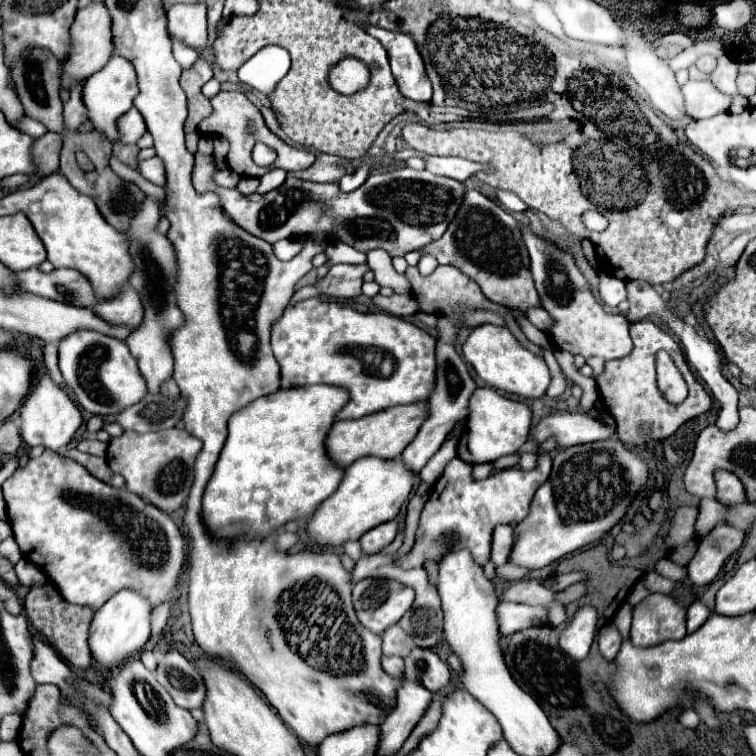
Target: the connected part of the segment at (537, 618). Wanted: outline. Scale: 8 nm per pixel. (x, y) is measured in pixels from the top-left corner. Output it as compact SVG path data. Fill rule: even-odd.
M500 602L496 606L496 618L498 618L500 634L508 636L508 634L514 634L522 628L546 624L546 610L542 610L538 606Z

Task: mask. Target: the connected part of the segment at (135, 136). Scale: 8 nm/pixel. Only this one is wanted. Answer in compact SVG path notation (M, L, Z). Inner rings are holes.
M136 108L128 110L128 124L122 120L118 122L118 132L122 144L136 144L146 134L146 124Z

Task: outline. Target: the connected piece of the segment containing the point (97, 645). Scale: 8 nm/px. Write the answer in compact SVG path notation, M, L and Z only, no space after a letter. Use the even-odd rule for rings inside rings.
M120 590L100 610L94 612L88 644L98 670L110 670L144 648L150 638L150 610L152 608L144 596L138 596L132 590Z

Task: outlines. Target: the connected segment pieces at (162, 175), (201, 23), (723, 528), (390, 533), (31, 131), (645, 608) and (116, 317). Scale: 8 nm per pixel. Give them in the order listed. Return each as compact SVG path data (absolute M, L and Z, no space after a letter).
M158 156L140 162L140 168L138 170L140 170L140 174L146 180L150 180L152 184L164 188L164 184L166 184L166 170L164 170L164 162Z
M174 4L168 10L168 30L170 34L176 34L182 42L186 38L196 38L192 46L200 50L200 38L202 38L202 48L206 50L208 44L208 34L206 34L206 4Z
M718 522L718 526L708 536L710 540L700 542L696 556L686 566L690 582L694 586L710 584L716 578L716 574L720 572L726 558L742 546L744 536L746 534L742 528L738 528L730 522Z
M396 520L384 522L384 524L372 528L370 532L366 532L366 534L360 538L362 552L364 552L364 554L378 554L382 548L386 548L386 546L394 540L396 530L398 530Z
M28 116L22 118L22 122L20 122L20 130L26 132L28 136L32 136L32 138L40 138L40 136L44 136L44 134L48 132L44 124L40 124L40 122L36 122L36 120L30 120Z
M650 594L632 612L630 640L634 646L654 646L666 640L678 640L684 630L684 608L670 596Z
M126 288L120 296L96 304L94 314L110 326L138 326L142 320L142 304L138 294Z

